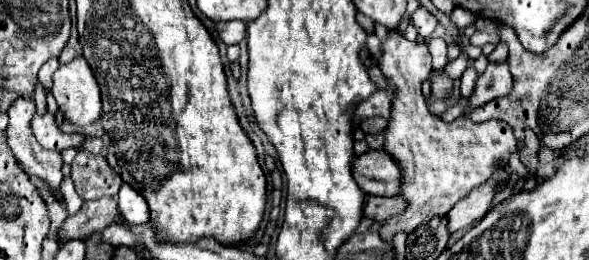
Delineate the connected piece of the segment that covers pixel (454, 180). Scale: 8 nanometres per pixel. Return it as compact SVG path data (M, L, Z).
M390 29L390 37L382 43L382 51L380 69L386 79L390 79L390 85L398 87L392 117L384 131L384 149L390 151L404 169L400 195L410 201L410 207L404 213L386 219L380 229L382 239L392 239L400 229L412 233L434 215L446 215L454 203L466 197L474 187L480 187L496 169L500 169L500 161L506 163L506 159L516 151L516 137L510 127L506 123L500 125L500 121L474 123L468 117L458 117L456 121L446 123L428 111L420 85L432 73L432 59L424 43L408 41L396 29Z

